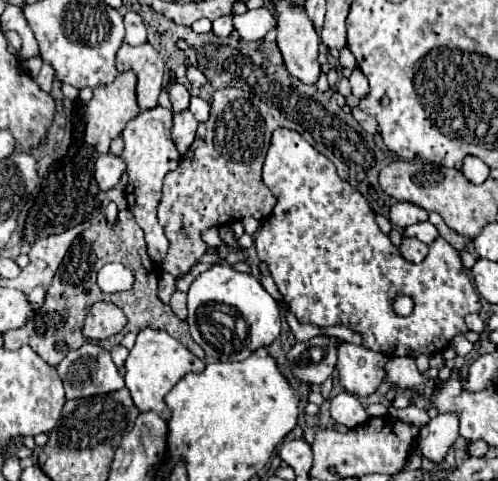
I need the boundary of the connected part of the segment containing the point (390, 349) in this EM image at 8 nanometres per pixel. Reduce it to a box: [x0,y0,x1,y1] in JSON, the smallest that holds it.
[257,128,481,356]

